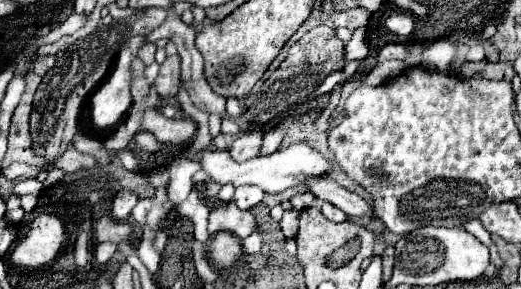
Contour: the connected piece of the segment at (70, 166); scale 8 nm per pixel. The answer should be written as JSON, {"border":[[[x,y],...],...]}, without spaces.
{"border":[[[70,146],[58,162],[54,162],[54,168],[60,168],[64,172],[76,172],[76,170],[82,170],[82,168],[92,168],[92,166],[96,166],[94,156],[82,154],[74,146]]]}

